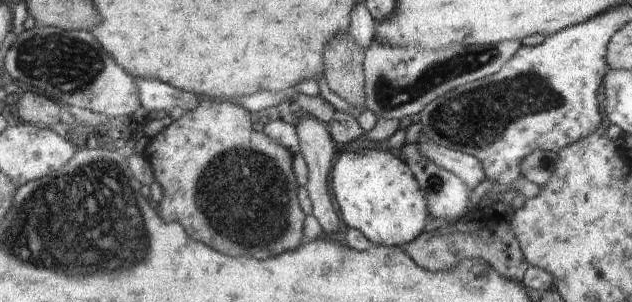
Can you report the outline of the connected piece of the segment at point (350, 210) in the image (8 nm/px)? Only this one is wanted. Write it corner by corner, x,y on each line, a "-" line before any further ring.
389,150
343,152
335,164
333,179
333,193
343,221
379,246
399,247
417,239
431,215
425,191
413,174

